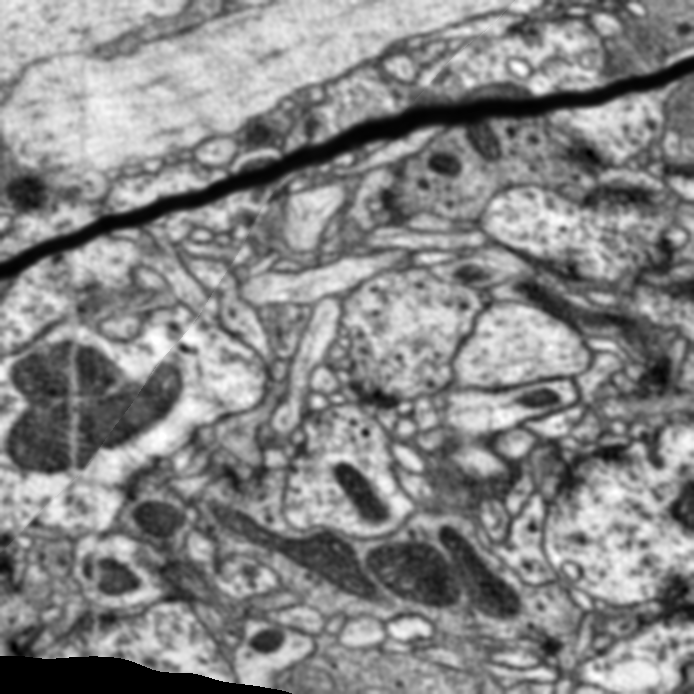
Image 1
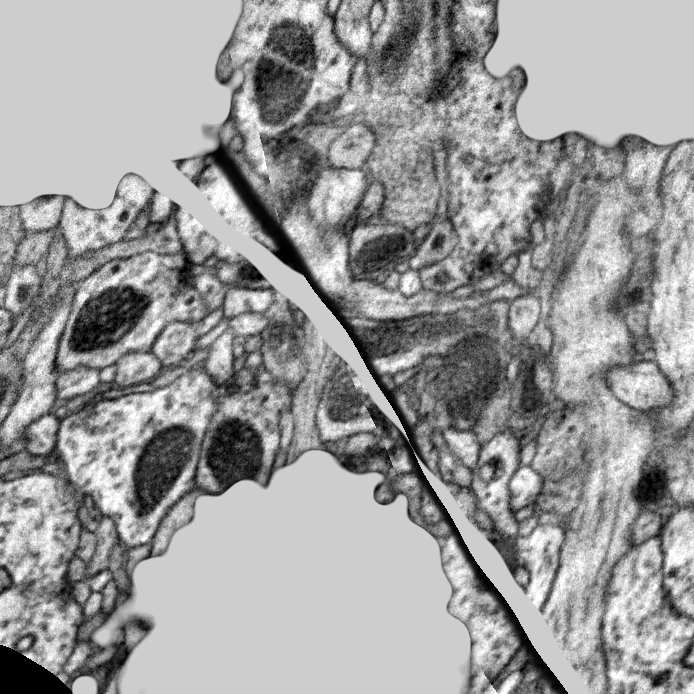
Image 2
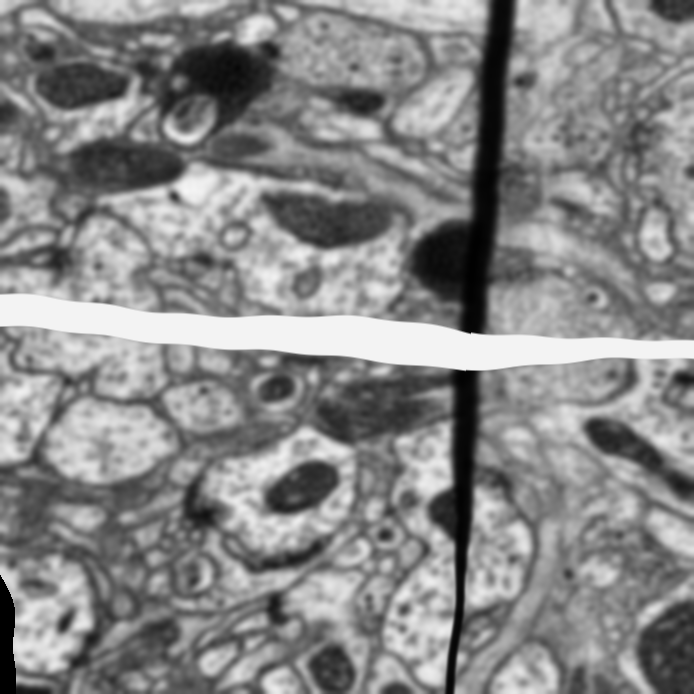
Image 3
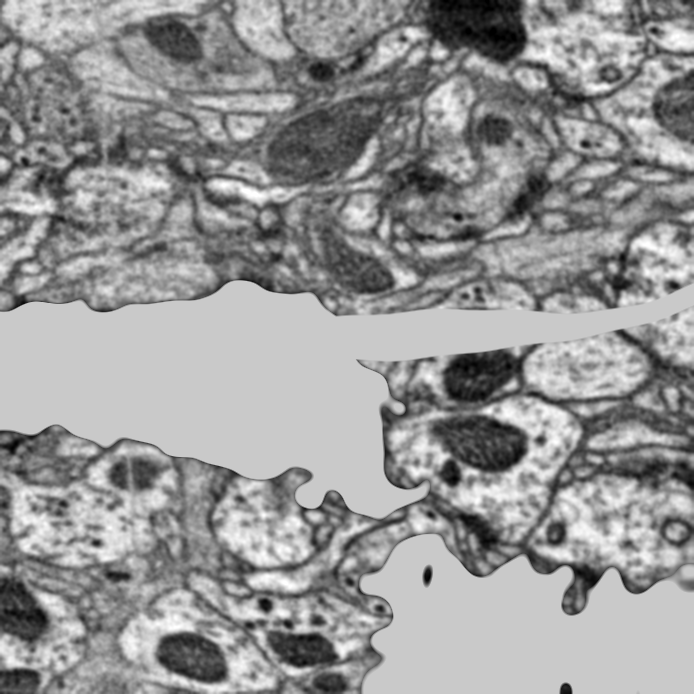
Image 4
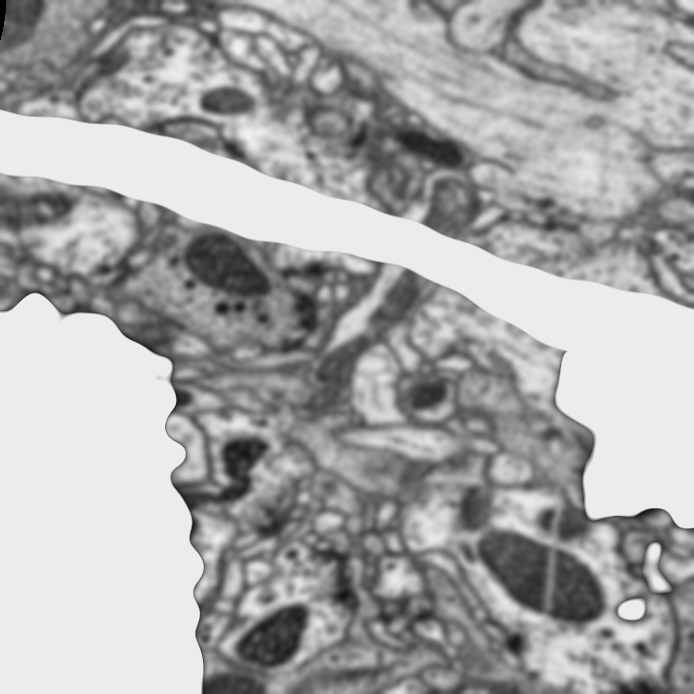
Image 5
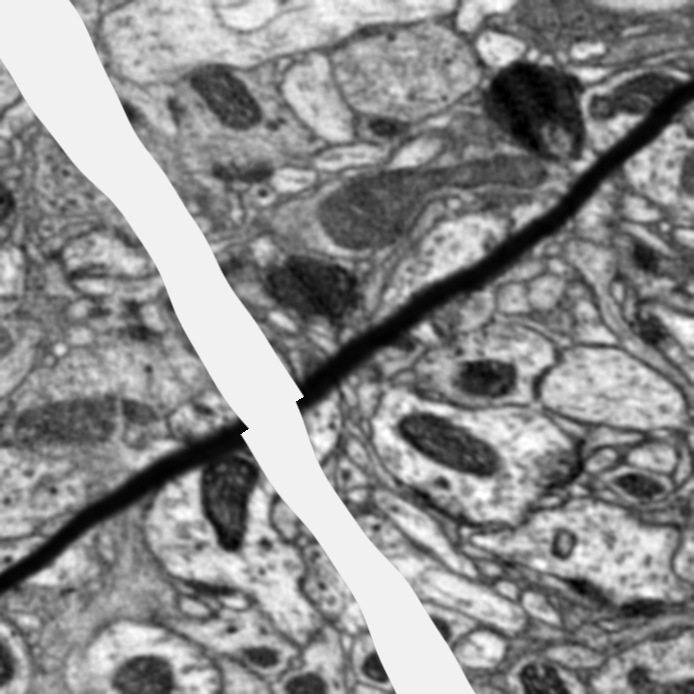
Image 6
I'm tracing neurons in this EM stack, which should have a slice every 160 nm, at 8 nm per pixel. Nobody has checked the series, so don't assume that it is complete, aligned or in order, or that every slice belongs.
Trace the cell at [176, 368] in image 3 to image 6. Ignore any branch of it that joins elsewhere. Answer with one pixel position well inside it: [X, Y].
[545, 294]

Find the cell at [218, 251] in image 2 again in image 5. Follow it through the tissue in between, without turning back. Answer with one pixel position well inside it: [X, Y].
[546, 575]

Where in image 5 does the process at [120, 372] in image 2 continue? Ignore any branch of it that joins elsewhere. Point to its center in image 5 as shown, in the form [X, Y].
[230, 584]

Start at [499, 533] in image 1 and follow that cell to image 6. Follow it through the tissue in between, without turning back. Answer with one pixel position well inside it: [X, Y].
[473, 465]

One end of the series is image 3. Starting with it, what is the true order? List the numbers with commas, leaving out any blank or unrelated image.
3, 6, 4, 2, 5, 1

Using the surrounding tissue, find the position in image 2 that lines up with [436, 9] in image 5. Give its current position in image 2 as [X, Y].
[659, 433]

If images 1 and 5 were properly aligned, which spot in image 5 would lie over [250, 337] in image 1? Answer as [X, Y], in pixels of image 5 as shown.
[407, 479]

